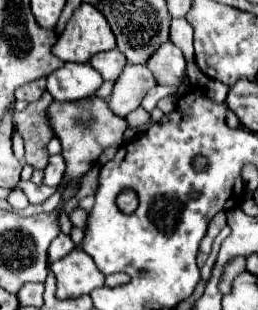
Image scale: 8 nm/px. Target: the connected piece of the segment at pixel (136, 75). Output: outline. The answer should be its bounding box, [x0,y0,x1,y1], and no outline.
[109,65,157,115]

